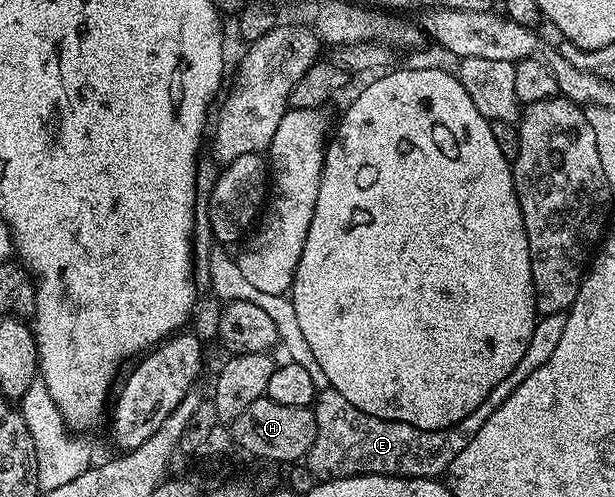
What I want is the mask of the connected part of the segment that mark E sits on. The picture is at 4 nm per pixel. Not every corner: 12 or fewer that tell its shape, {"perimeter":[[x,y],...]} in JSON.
{"perimeter":[[542,316],[516,370],[440,430],[369,416],[327,386],[308,453],[322,480],[441,477],[504,398],[552,358]]}

